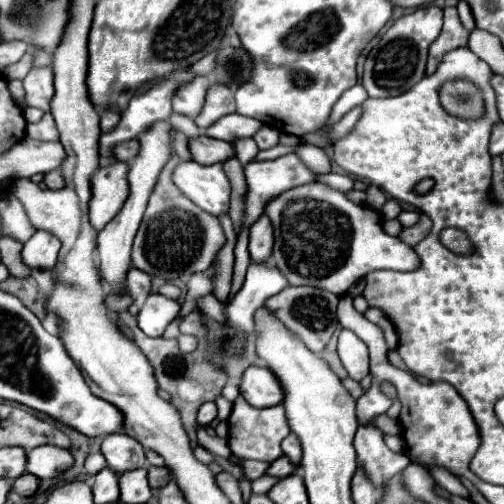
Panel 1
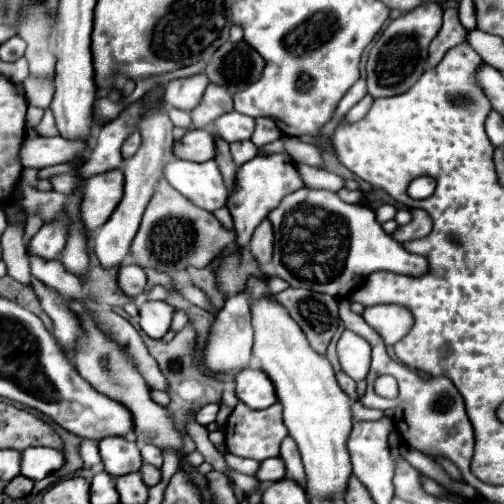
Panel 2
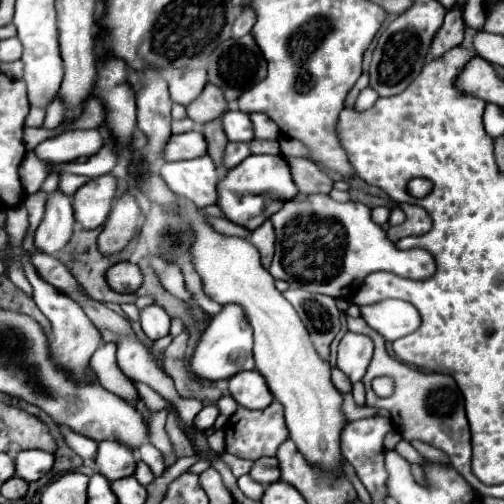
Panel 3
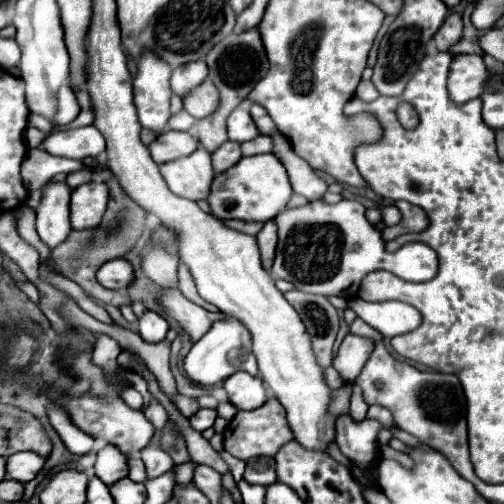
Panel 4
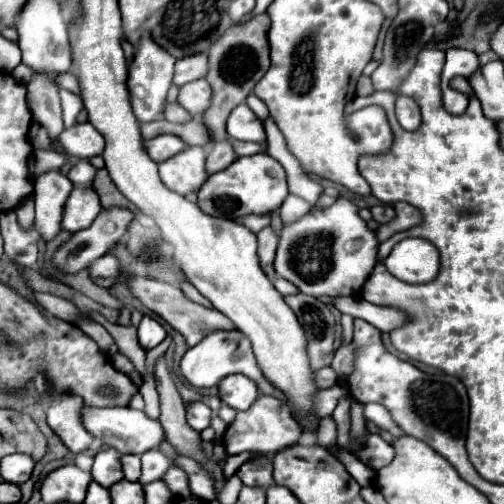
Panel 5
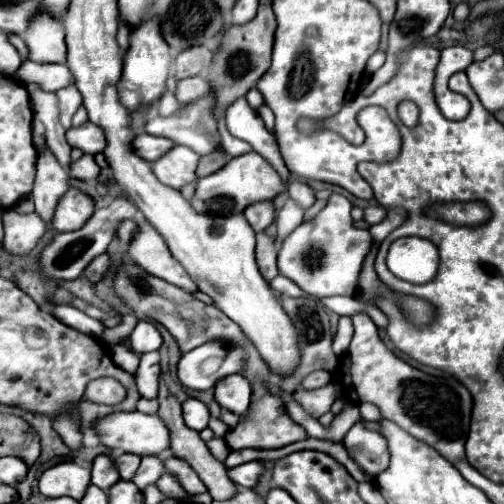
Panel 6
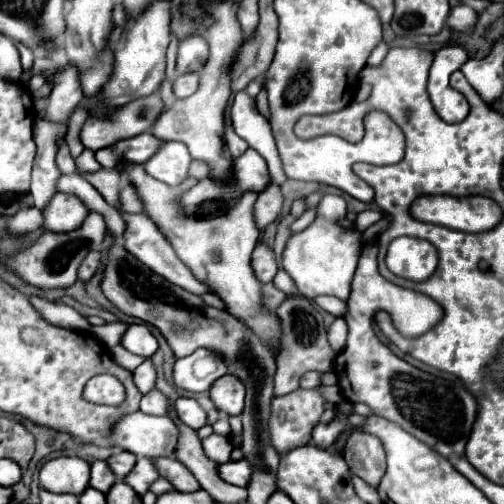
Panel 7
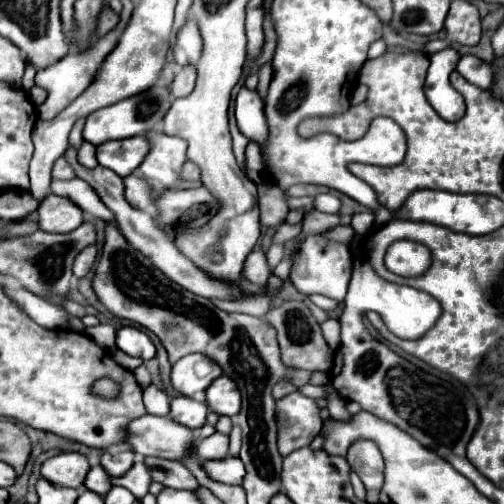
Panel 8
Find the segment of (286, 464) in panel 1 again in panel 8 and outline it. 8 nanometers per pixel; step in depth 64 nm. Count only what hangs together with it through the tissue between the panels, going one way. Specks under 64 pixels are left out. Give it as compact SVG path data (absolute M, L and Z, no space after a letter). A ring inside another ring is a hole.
M226 458L226 460L206 460L204 470L218 482L224 484L242 484L244 480L244 464L240 458Z

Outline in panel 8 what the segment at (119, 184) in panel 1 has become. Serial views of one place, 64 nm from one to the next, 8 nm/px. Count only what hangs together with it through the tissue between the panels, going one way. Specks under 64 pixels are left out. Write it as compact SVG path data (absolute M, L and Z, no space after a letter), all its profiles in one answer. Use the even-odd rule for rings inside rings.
M50 194L38 206L38 226L44 232L72 232L84 222L84 212L68 198Z

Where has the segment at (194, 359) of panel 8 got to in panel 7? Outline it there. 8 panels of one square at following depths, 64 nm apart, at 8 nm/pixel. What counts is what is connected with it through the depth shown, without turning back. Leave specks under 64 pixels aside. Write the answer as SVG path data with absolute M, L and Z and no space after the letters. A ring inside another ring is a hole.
M198 348L174 364L176 386L190 392L210 390L210 386L224 374L228 374L228 362L208 348Z

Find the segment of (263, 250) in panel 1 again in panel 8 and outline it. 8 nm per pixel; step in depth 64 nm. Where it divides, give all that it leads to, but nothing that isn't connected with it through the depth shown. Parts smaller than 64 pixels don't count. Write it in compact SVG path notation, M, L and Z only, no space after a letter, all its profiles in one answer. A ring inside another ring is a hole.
M254 250L244 266L244 276L252 284L266 284L268 278L272 276L272 270L266 262L266 254L262 250Z

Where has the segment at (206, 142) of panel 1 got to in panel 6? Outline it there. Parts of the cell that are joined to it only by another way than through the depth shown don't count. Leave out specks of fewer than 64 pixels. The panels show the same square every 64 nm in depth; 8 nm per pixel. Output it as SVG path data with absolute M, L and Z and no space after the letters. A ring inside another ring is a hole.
M140 134L136 136L136 150L140 156L144 156L148 162L158 160L164 156L168 150L172 150L176 144L164 136L150 136L150 134Z

